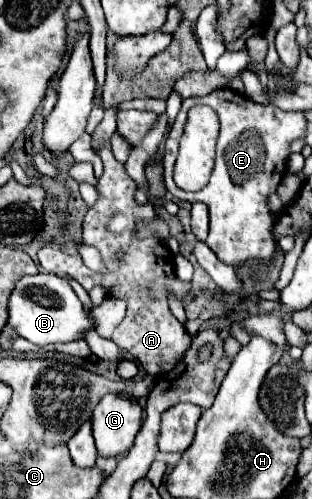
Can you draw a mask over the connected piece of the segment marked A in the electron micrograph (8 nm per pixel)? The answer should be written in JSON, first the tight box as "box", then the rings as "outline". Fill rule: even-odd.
{"box":[38,142,192,374],"outline":[[[104,142],[96,154],[104,162],[104,174],[98,178],[96,192],[98,200],[86,212],[82,224],[82,244],[98,248],[106,272],[94,272],[84,266],[80,256],[70,256],[51,247],[44,247],[38,252],[40,266],[50,274],[68,274],[76,278],[86,290],[92,286],[102,286],[108,298],[120,298],[128,304],[124,320],[112,334],[112,340],[130,352],[136,360],[142,362],[148,374],[166,374],[192,344],[192,336],[186,328],[174,318],[168,306],[168,296],[176,296],[180,302],[190,294],[192,284],[182,282],[174,272],[172,252],[162,246],[156,236],[136,238],[138,222],[152,222],[156,218],[152,204],[138,204],[134,198],[136,182],[126,174],[124,164],[120,164],[110,148],[110,142]],[[54,258],[54,262],[52,262]]]}

